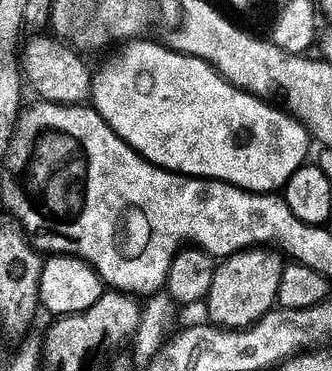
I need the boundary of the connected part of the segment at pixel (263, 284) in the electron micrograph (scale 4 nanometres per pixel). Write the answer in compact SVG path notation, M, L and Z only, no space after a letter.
M272 248L241 250L223 259L214 272L214 284L210 284L206 299L207 321L222 330L247 330L262 320L271 310L277 309L278 284L285 265L285 259Z

